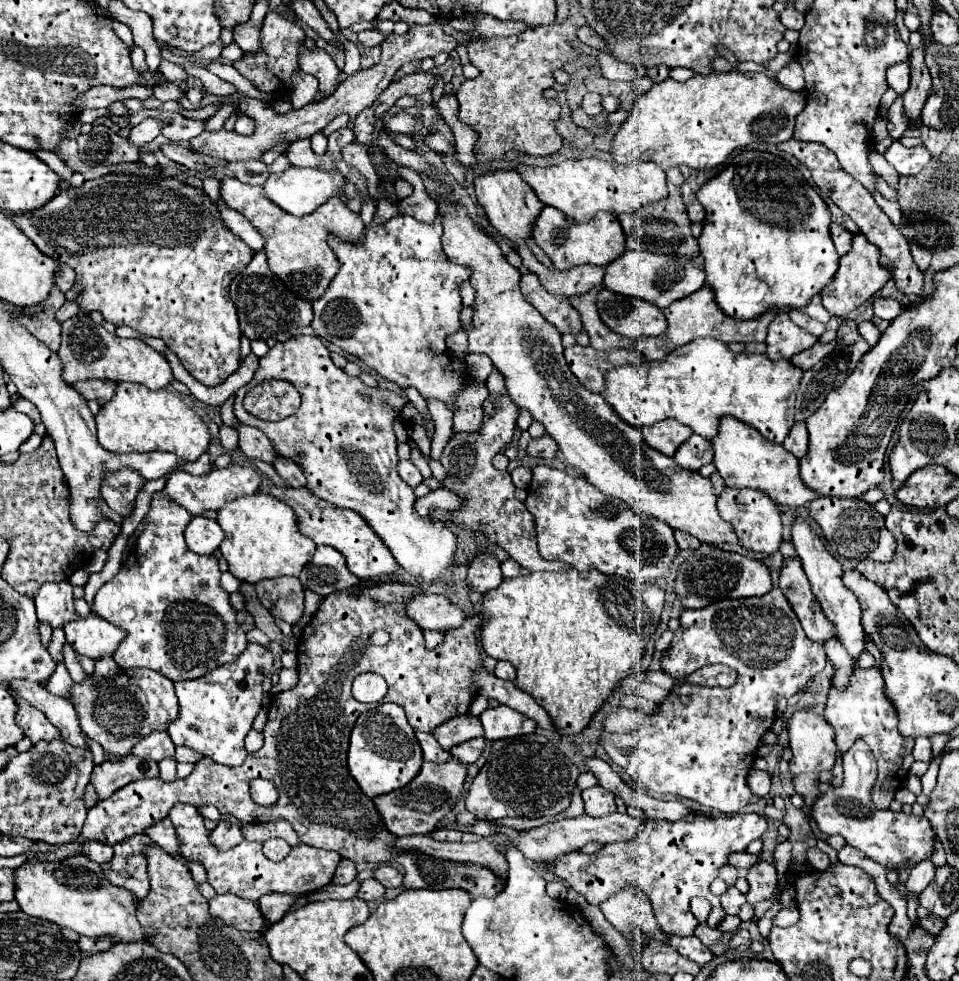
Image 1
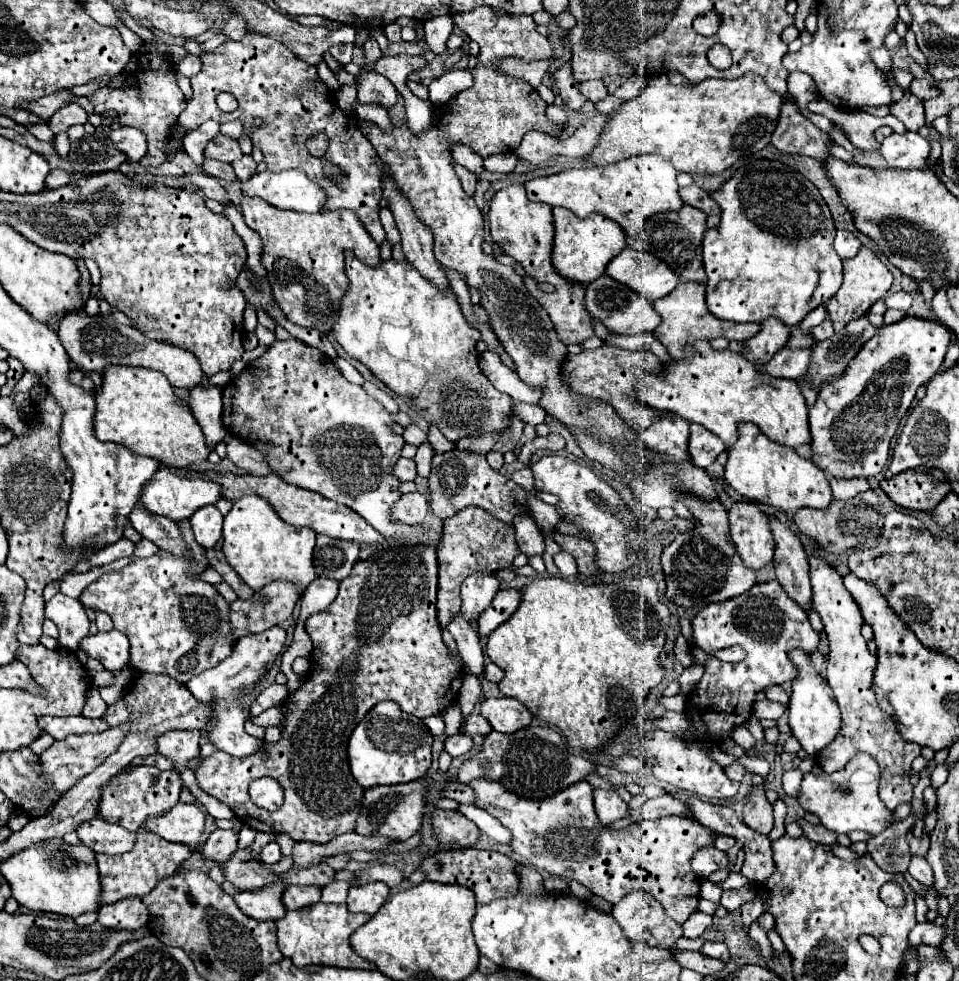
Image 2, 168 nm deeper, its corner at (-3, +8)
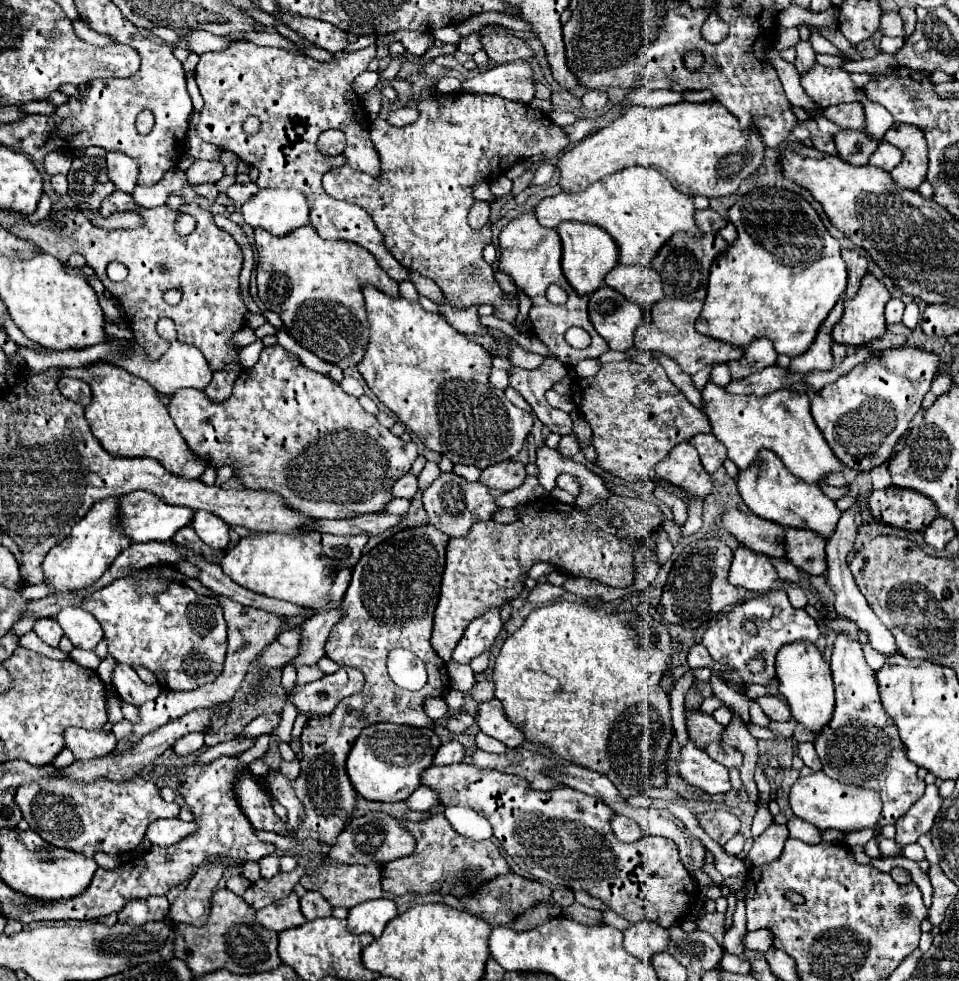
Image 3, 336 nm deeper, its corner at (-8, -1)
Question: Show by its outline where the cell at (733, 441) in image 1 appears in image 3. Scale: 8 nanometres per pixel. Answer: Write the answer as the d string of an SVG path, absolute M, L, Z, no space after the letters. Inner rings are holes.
M763 450L753 466L738 472L736 484L742 500L756 516L780 522L786 528L808 528L828 538L842 516L836 502L822 492L820 484L806 484L792 476L792 472L784 468L784 462L769 450Z

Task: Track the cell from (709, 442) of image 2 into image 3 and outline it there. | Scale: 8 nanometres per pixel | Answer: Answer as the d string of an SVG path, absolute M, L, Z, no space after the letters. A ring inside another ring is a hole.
M698 434L690 440L690 444L698 450L702 466L708 474L714 474L726 460L726 448L712 434Z

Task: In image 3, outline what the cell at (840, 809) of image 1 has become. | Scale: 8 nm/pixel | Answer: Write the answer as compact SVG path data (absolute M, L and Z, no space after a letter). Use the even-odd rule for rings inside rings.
M814 772L810 776L800 776L790 790L790 808L792 812L814 824L818 830L840 830L840 832L858 832L862 828L880 826L882 800L876 790L866 790L860 786L848 786L838 780L828 778L824 772Z

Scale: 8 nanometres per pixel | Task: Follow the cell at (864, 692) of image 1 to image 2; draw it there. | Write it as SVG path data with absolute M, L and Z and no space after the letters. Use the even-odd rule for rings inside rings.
M811 557L811 585L813 585L813 607L819 611L825 633L829 639L829 659L827 659L827 683L831 685L837 705L841 709L841 719L843 727L839 729L839 735L819 751L817 761L819 767L825 773L835 773L845 767L847 763L847 753L869 753L877 761L881 769L881 785L879 785L879 797L885 803L887 809L895 809L901 803L909 803L913 795L913 785L909 783L911 775L911 761L919 757L921 747L915 743L907 743L899 731L895 721L877 705L875 691L873 691L873 669L877 665L877 657L869 653L865 639L861 637L861 625L863 617L853 601L853 597L847 593L843 587L843 579L839 573L825 563L823 559Z

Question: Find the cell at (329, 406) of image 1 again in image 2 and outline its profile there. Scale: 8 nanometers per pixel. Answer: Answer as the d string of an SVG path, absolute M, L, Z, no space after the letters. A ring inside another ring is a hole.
M299 339L275 341L275 345L271 345L259 359L251 361L241 375L227 383L223 389L221 419L225 429L241 441L253 445L265 457L269 469L283 481L347 505L371 523L383 537L403 537L409 543L417 543L421 537L421 527L409 527L389 519L395 499L401 497L399 479L391 473L405 445L405 439L395 435L391 429L391 413L369 397L363 387L349 383L339 373L335 363L319 349L309 347Z

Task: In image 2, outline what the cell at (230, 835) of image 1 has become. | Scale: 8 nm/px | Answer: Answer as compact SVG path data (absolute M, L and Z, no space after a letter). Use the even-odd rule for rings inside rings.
M217 829L209 835L207 843L201 849L201 857L205 861L227 861L237 851L237 833L227 829Z

